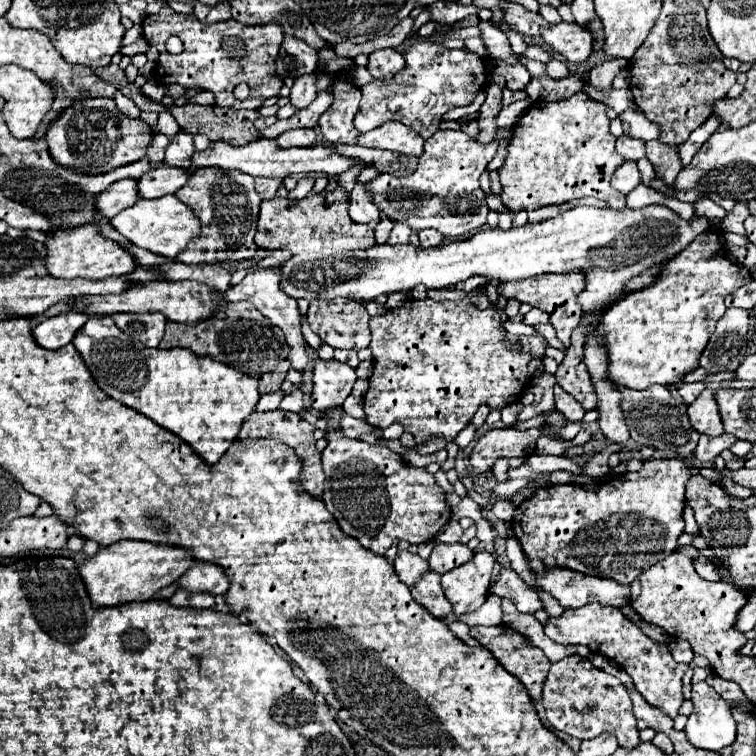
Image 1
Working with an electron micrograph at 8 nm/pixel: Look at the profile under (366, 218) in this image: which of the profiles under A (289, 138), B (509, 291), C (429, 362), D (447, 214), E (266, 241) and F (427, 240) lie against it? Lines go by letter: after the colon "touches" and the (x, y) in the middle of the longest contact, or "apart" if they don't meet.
A: apart
B: apart
C: apart
D: touches (370, 197)
E: touches (352, 220)
F: apart

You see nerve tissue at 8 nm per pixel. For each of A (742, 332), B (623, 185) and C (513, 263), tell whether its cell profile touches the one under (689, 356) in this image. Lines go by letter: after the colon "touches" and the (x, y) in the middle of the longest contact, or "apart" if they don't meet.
A: touches (710, 337)
B: apart
C: touches (687, 246)

